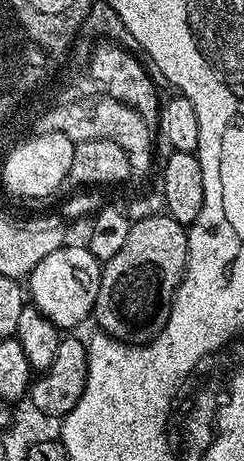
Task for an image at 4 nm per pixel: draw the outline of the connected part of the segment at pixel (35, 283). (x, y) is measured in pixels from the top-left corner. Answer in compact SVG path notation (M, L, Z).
M61 245L50 257L38 261L26 280L26 295L31 306L37 307L55 327L67 329L79 323L89 322L96 309L98 285L100 284L101 260L90 253L87 246L68 247Z

